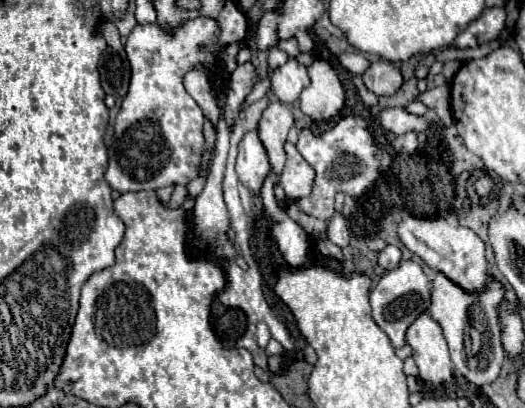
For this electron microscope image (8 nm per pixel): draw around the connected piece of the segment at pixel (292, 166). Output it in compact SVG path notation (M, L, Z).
M287 142L284 145L284 151L286 151L286 165L282 173L278 175L278 185L284 189L288 199L310 195L314 169L302 159L302 155L296 151L294 144Z

